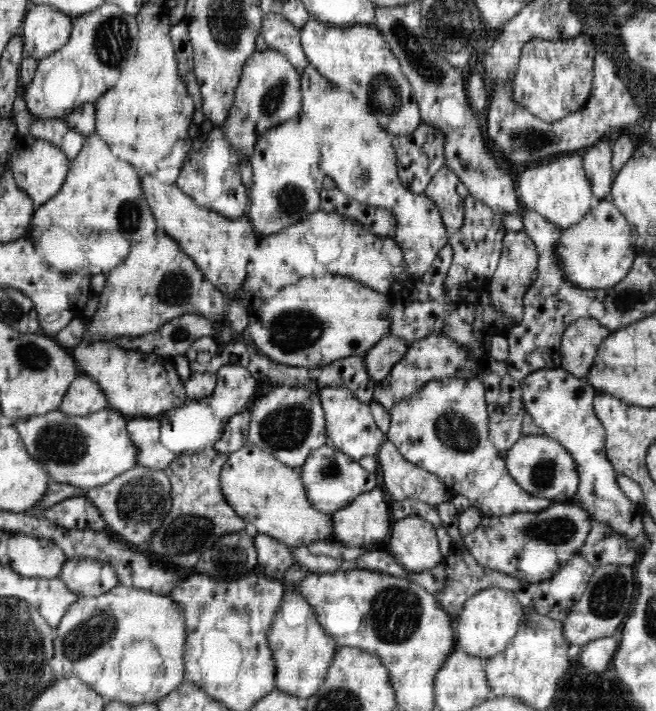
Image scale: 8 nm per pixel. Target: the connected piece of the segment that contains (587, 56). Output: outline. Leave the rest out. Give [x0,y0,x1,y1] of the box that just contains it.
[514,36,596,120]

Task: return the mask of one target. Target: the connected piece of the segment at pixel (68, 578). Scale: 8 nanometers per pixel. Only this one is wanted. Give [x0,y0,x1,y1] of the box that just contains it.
[59,558,119,597]

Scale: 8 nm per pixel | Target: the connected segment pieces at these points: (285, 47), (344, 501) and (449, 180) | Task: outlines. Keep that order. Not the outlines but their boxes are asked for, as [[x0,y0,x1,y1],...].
[[261,14,309,76],[299,444,376,514],[424,165,464,233]]

